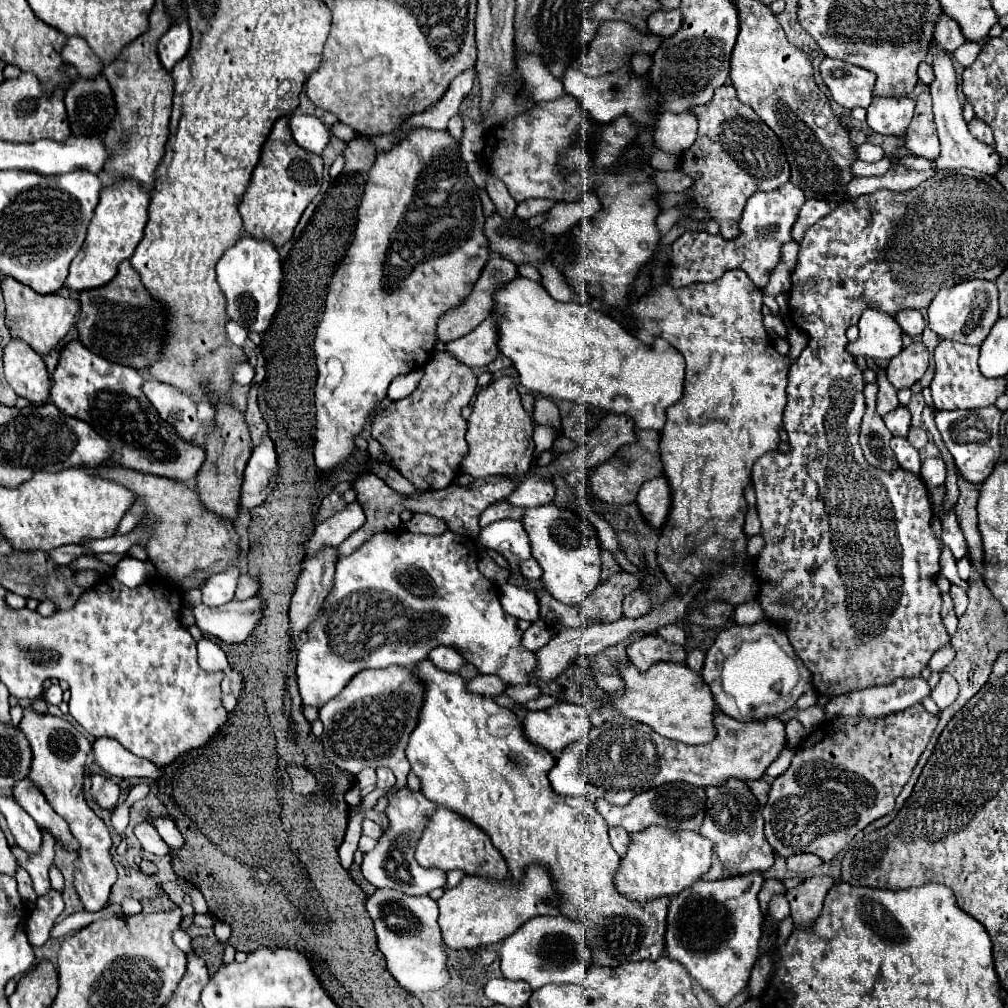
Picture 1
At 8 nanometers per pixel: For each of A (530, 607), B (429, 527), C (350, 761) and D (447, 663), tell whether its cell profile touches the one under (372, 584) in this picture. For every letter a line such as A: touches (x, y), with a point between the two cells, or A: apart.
A: touches (503, 608)
B: touches (423, 532)
C: touches (359, 672)
D: touches (449, 647)

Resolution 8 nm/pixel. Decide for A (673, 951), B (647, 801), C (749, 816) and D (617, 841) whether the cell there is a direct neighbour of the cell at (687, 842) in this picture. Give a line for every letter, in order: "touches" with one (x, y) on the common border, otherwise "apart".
A: touches (687, 887)
B: touches (667, 827)
C: touches (712, 851)
D: touches (626, 847)

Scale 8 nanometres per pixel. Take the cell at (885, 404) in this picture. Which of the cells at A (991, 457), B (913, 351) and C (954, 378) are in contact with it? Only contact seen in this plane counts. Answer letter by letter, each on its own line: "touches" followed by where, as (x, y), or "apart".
A: apart
B: touches (889, 380)
C: apart

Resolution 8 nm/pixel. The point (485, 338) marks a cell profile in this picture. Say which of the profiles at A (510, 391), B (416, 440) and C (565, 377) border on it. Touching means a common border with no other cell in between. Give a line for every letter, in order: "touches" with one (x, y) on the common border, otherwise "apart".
A: apart
B: touches (460, 360)
C: touches (498, 331)

